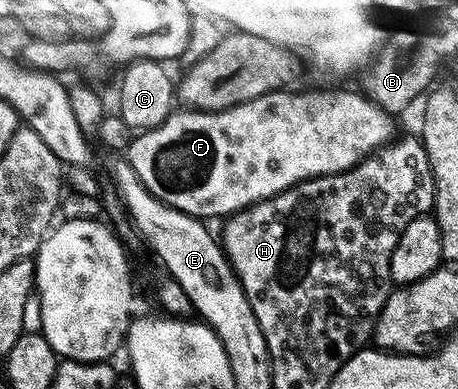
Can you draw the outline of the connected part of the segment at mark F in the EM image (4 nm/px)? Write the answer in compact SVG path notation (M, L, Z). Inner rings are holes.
M283 89L281 91L270 91L267 95L256 97L252 101L244 101L235 107L229 107L223 111L196 111L193 109L175 109L171 111L162 124L152 128L150 131L143 131L135 134L130 140L129 147L125 148L124 158L136 171L136 177L160 201L172 205L189 215L195 215L197 219L211 221L217 215L229 217L235 211L245 211L247 207L253 207L262 199L270 199L273 195L279 195L284 189L293 187L294 184L302 182L303 179L315 179L321 175L335 175L341 171L352 169L361 159L367 159L373 151L379 147L386 146L395 138L394 123L395 116L385 111L380 105L376 105L365 95L354 91L290 91L294 89Z

